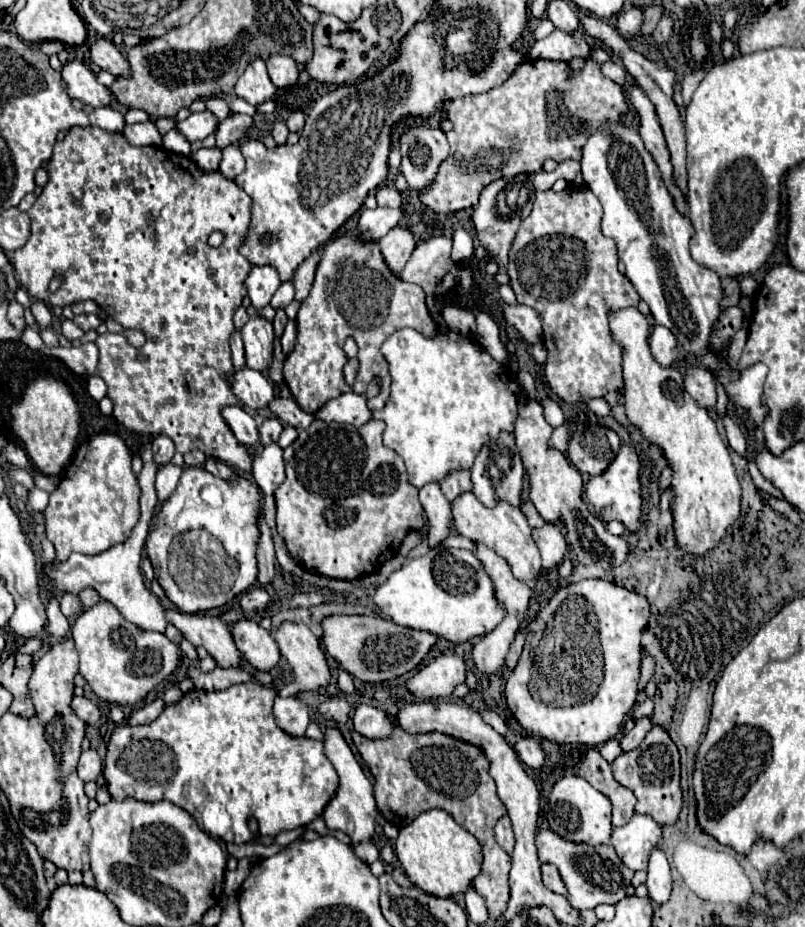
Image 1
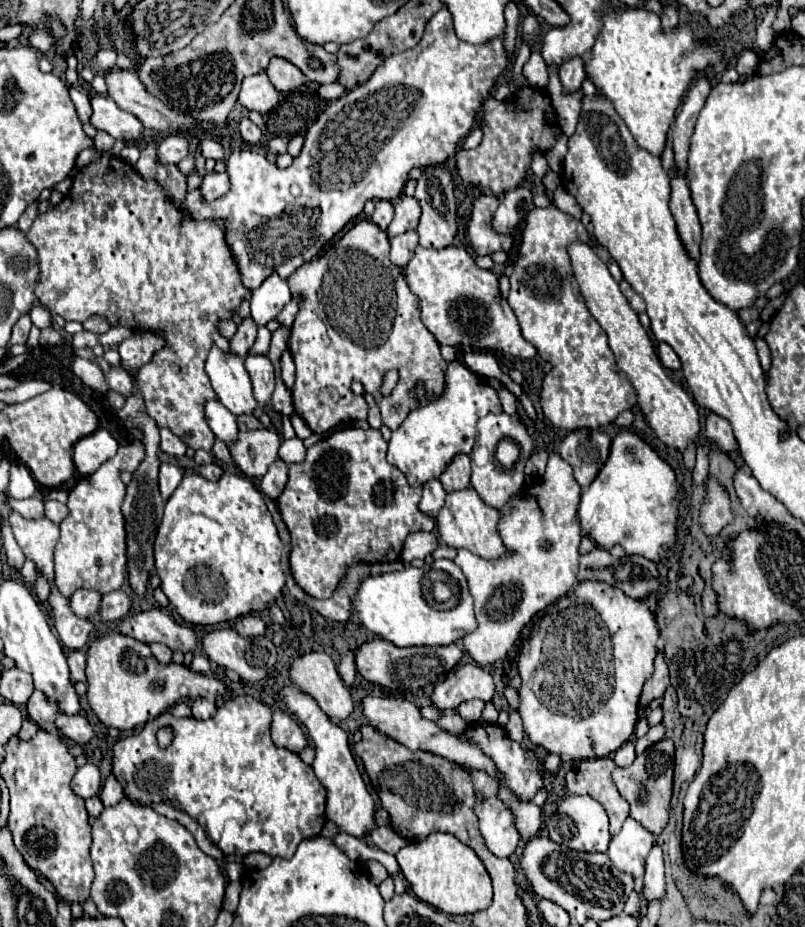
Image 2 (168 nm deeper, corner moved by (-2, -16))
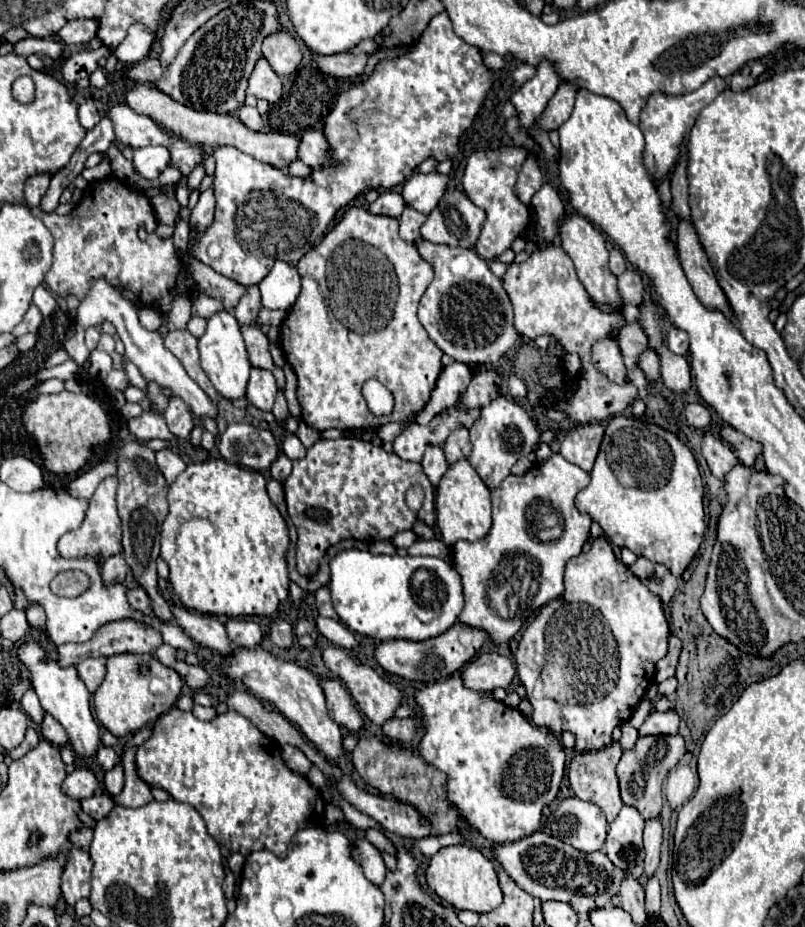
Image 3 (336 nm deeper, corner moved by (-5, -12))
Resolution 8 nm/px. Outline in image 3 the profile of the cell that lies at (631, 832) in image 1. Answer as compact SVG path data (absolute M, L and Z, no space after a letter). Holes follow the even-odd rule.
M623 806L619 816L611 822L605 846L607 856L615 866L633 870L637 864L643 862L643 824L643 816L633 806Z

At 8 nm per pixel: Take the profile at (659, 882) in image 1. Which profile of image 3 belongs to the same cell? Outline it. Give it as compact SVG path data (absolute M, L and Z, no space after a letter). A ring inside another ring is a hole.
M651 818L645 822L645 830L643 830L643 840L645 840L645 874L653 876L659 864L659 848L661 848L661 820Z

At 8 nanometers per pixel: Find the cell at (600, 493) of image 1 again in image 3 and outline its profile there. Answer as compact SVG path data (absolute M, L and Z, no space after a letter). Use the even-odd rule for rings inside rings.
M615 416L607 424L595 466L591 470L591 482L577 494L575 506L579 508L579 512L585 512L595 522L599 522L611 544L629 548L637 556L663 564L673 576L681 576L703 544L707 528L703 494L705 486L699 474L697 460L685 442L657 424Z

